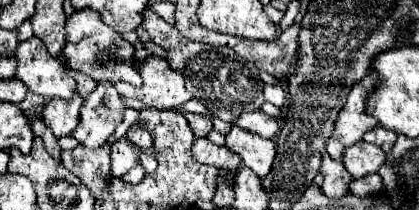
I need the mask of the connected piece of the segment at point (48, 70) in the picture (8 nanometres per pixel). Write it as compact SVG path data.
M38 38L20 42L16 48L16 78L38 96L70 100L76 82L66 74L64 62L50 56Z

